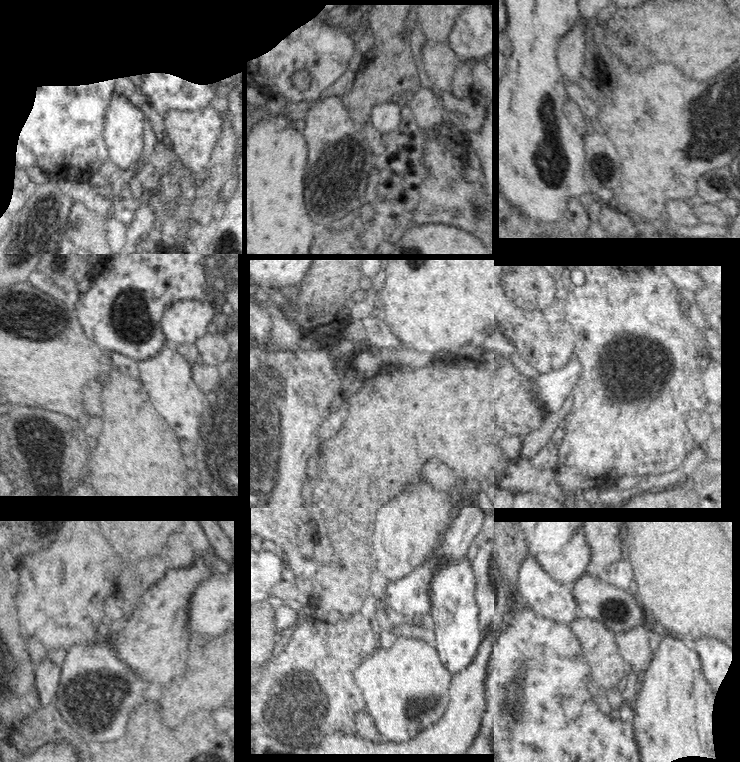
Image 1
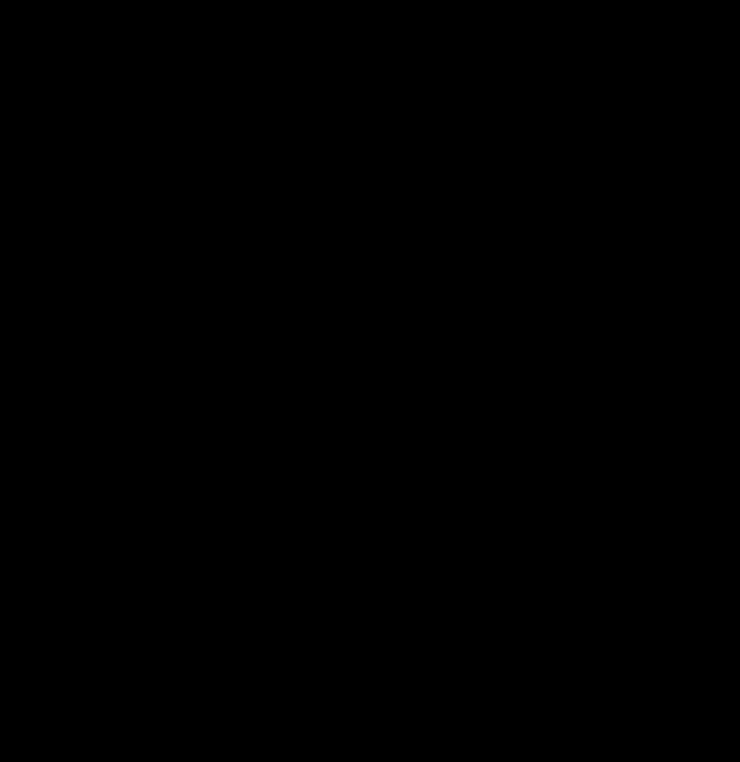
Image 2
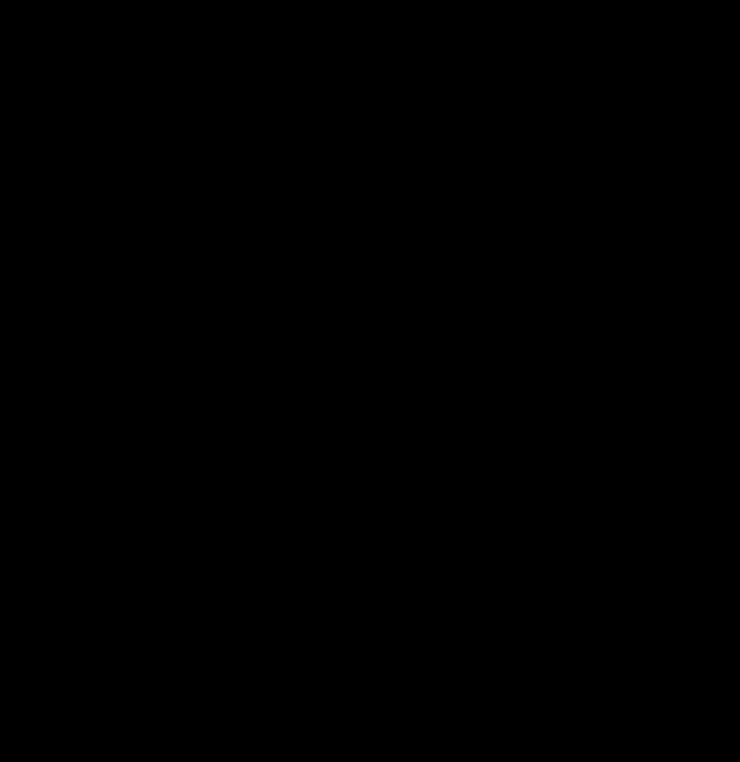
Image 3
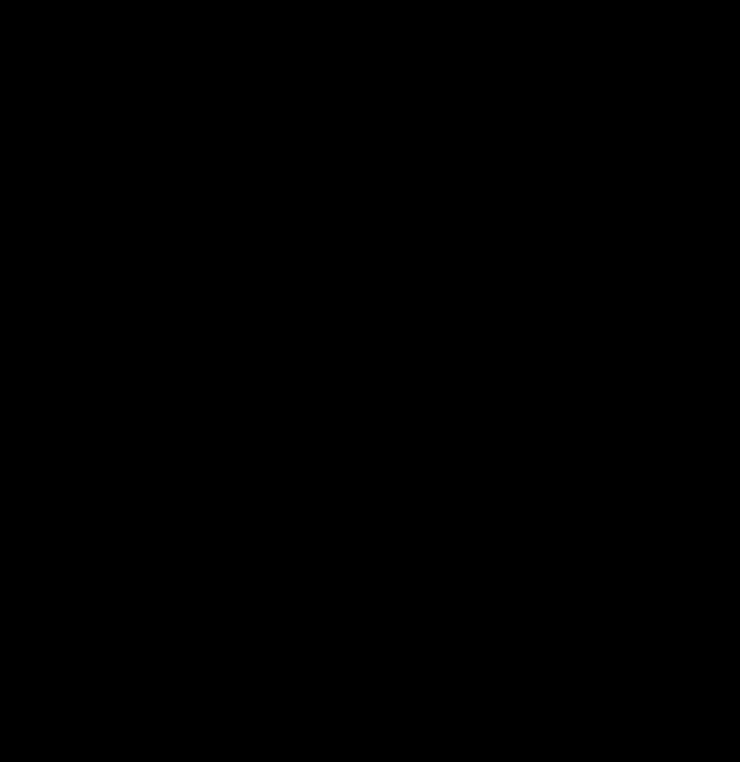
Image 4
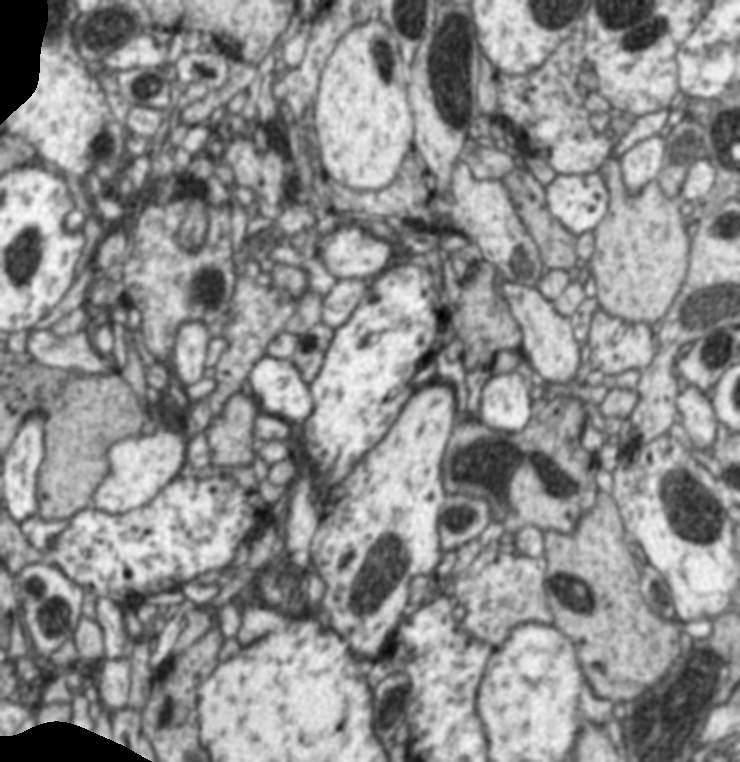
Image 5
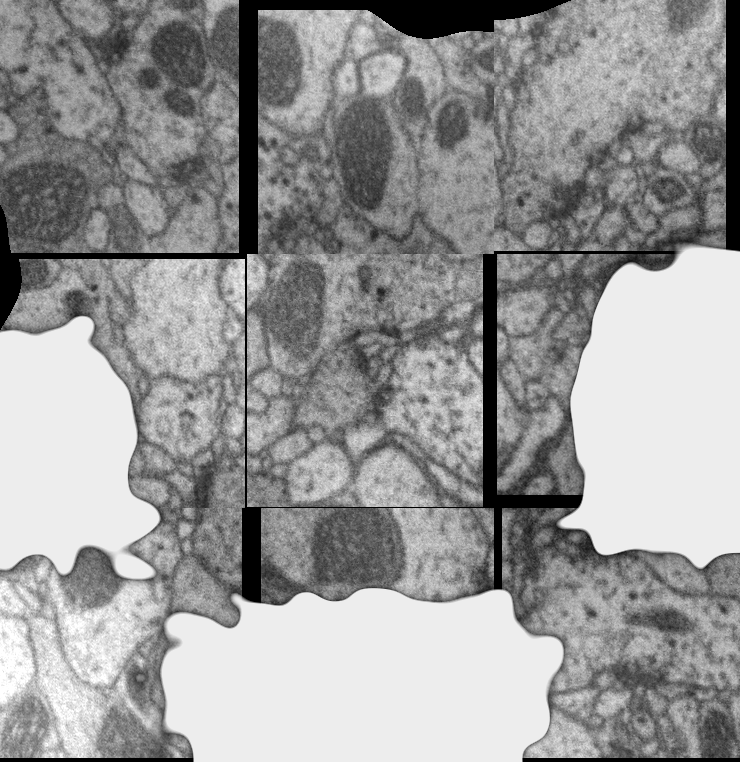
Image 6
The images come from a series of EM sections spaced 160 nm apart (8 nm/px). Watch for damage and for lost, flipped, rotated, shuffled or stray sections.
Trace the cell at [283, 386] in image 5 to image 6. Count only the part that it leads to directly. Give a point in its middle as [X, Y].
[547, 426]

